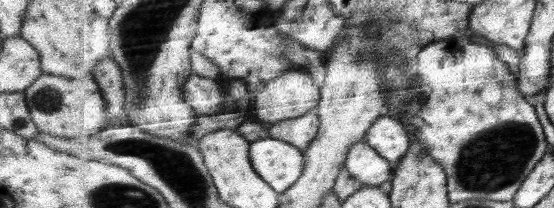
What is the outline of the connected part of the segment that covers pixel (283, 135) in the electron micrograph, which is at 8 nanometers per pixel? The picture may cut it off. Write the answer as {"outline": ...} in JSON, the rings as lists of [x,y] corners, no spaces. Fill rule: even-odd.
{"outline":[[[317,107],[303,117],[291,118],[276,123],[270,128],[270,135],[288,141],[291,145],[296,145],[306,151],[317,139],[321,129],[322,117],[320,109]]]}

